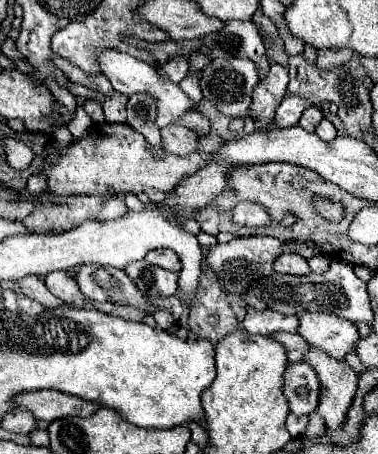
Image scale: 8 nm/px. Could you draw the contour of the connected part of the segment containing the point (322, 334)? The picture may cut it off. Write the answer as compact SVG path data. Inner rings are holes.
M302 313L298 319L298 333L312 347L324 351L336 361L344 361L344 357L354 351L356 343L360 341L358 327L346 319L338 319L326 313Z

